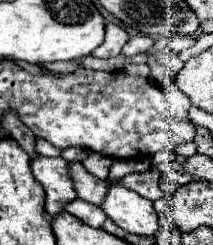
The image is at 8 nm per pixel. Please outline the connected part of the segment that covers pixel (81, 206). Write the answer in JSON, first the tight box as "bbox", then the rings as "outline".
{"bbox":[66,199,106,227],"outline":[[[74,199],[74,203],[70,203],[66,211],[90,227],[102,227],[102,223],[106,221],[106,213],[100,207],[94,207],[82,199]]]}

